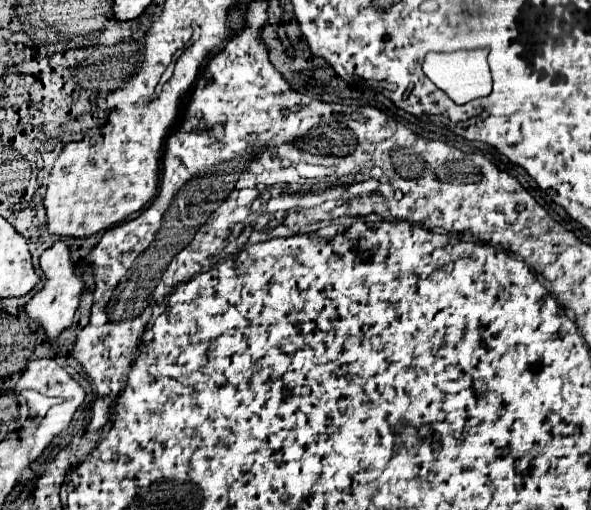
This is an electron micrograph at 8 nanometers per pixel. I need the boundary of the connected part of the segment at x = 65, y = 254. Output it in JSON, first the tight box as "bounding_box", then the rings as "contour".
{"bounding_box":[24,239,84,337],"contour":[[[58,239],[50,249],[46,249],[40,257],[40,269],[44,271],[46,275],[46,281],[44,281],[44,287],[24,305],[26,313],[36,319],[42,329],[46,331],[48,337],[58,337],[60,331],[64,331],[66,327],[72,325],[74,321],[74,313],[78,309],[78,303],[80,303],[80,295],[82,295],[82,289],[84,289],[84,279],[82,275],[78,273],[74,261],[72,261],[72,255],[70,255],[70,247]]]}

